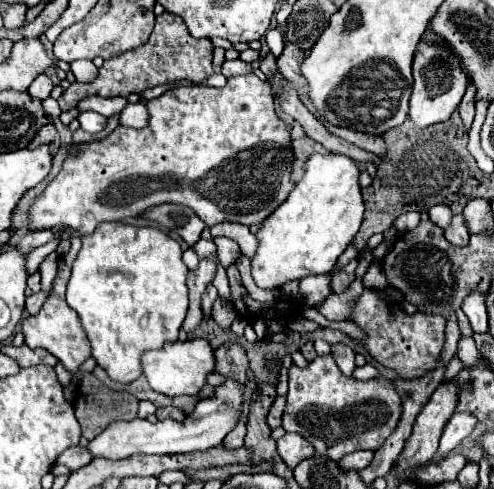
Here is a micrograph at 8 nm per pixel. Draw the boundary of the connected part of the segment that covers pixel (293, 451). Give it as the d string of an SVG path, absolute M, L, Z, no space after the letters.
M286 433L282 439L278 439L278 453L284 459L284 463L294 469L300 461L314 455L314 447L298 433Z

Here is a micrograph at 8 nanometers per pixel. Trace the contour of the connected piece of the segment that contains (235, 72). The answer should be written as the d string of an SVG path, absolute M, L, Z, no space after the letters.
M234 59L234 61L224 61L222 71L224 77L238 77L238 75L248 75L252 73L252 65L244 63L242 59Z

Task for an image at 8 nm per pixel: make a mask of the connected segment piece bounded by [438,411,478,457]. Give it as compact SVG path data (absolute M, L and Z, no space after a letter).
M456 411L448 421L448 429L444 429L444 433L440 437L438 453L442 457L446 457L462 439L466 439L474 431L476 423L478 423L476 415L472 415L468 411Z

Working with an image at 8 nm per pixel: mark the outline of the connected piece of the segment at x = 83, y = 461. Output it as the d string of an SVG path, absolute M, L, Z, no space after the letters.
M76 445L76 447L66 449L66 451L58 457L58 463L66 465L70 471L76 471L76 469L80 469L80 467L88 465L92 459L94 459L94 457L92 457L92 453L90 453L88 449L84 449L84 447Z

